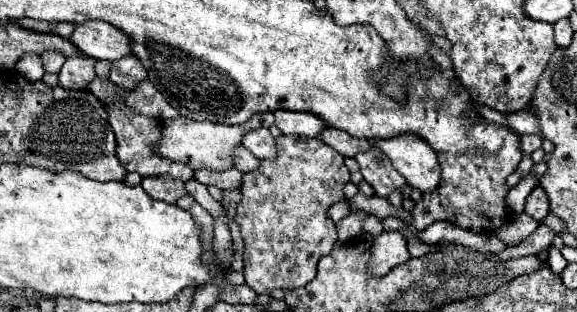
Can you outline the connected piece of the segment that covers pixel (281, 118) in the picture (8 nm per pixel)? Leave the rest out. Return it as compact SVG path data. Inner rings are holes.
M275 111L275 125L283 131L283 135L299 135L299 137L319 137L327 127L323 119L317 119L309 113L291 113L291 111Z

